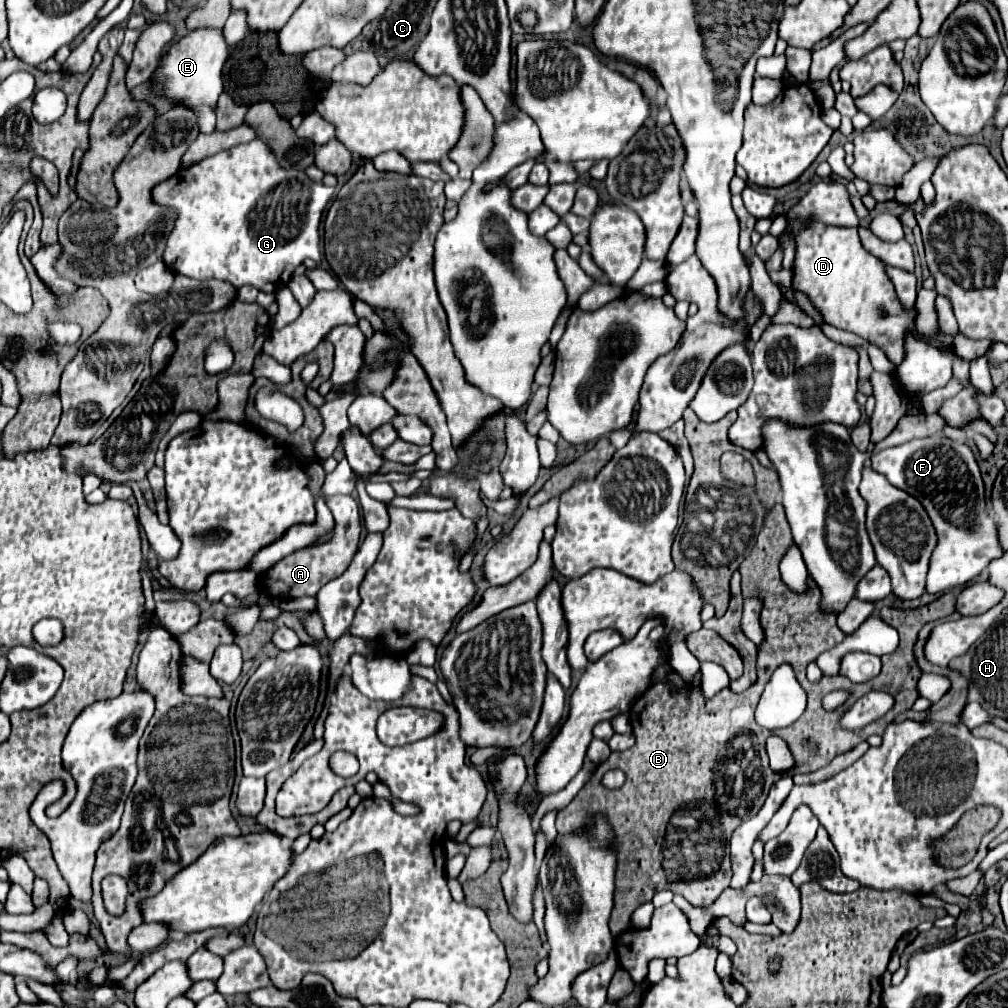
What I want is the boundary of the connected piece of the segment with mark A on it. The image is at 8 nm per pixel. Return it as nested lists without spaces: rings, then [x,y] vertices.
[[[330,495],[324,499],[328,509],[334,515],[336,527],[334,527],[334,535],[332,539],[328,539],[322,545],[314,545],[314,547],[304,547],[298,549],[290,555],[286,555],[284,559],[280,559],[278,563],[274,563],[262,577],[260,581],[260,593],[268,595],[270,599],[298,599],[298,597],[312,597],[318,593],[318,589],[322,585],[326,585],[328,581],[336,579],[338,575],[344,573],[344,569],[348,567],[348,563],[352,561],[356,549],[358,549],[358,539],[360,539],[360,513],[358,513],[358,503],[348,495]]]

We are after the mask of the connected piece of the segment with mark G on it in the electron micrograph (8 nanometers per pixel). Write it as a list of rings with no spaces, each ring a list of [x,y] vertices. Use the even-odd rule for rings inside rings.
[[[262,139],[220,151],[190,165],[188,169],[180,169],[174,177],[152,189],[152,201],[176,213],[172,231],[166,237],[164,263],[172,273],[186,275],[190,279],[220,279],[232,283],[236,289],[252,285],[264,293],[278,293],[286,287],[294,269],[306,257],[322,263],[320,221],[332,195],[332,187],[310,181],[304,171],[286,171],[278,167],[272,151]]]

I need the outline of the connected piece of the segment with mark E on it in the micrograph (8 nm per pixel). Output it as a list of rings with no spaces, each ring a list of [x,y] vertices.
[[[220,29],[190,31],[180,41],[172,43],[166,53],[160,55],[158,67],[150,75],[150,93],[160,95],[176,105],[184,105],[198,117],[198,129],[212,133],[216,123],[214,103],[222,93],[222,67],[228,59],[228,45],[222,39]]]

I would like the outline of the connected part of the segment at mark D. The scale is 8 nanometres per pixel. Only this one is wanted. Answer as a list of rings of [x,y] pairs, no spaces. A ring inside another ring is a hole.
[[[812,223],[796,235],[796,243],[794,287],[808,293],[826,323],[868,339],[898,365],[904,359],[904,331],[914,325],[914,313],[902,309],[886,265],[862,247],[858,229]]]

